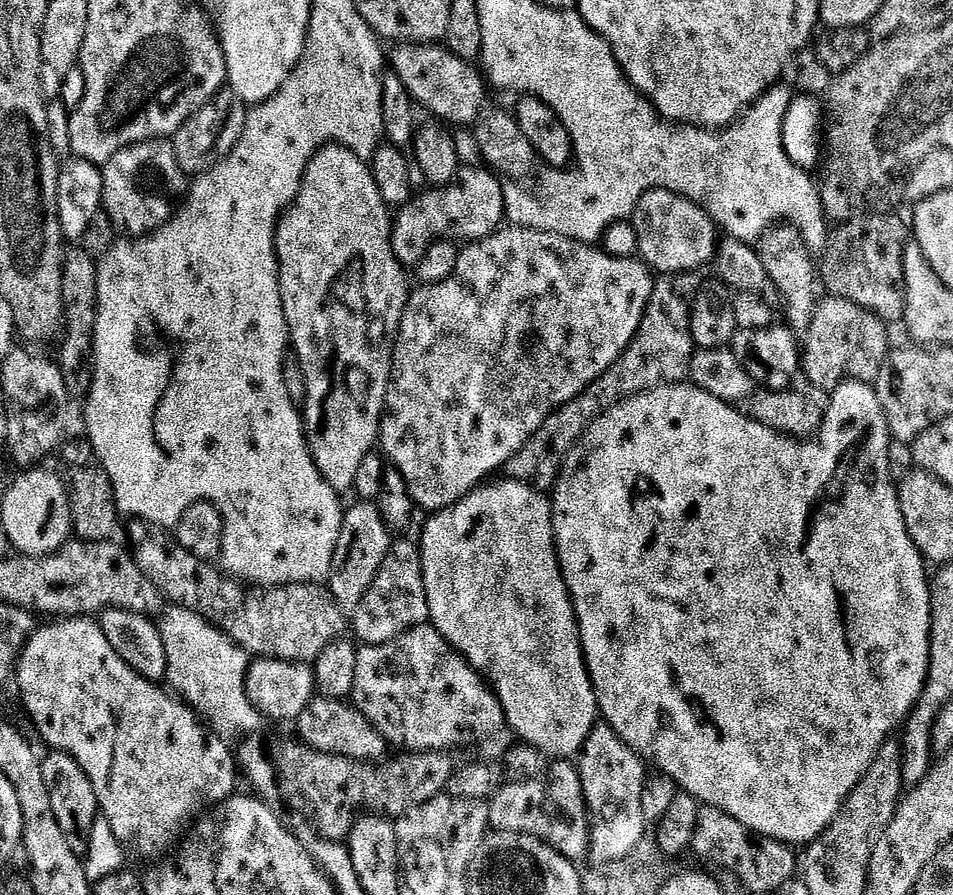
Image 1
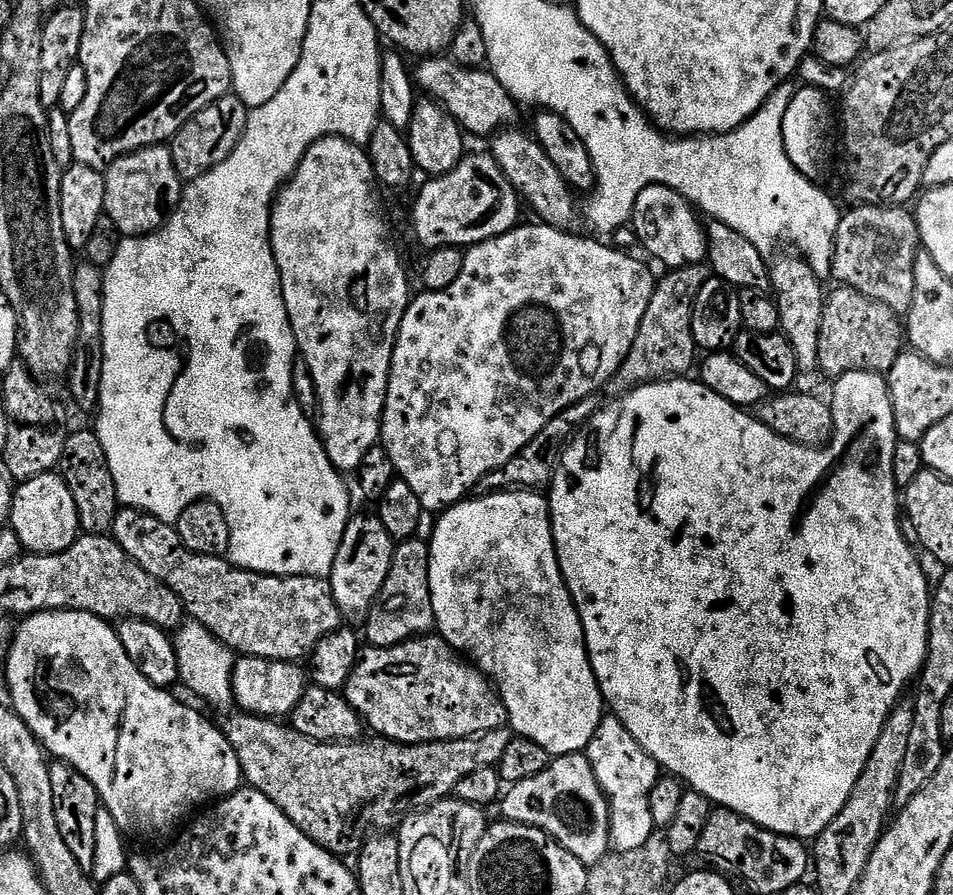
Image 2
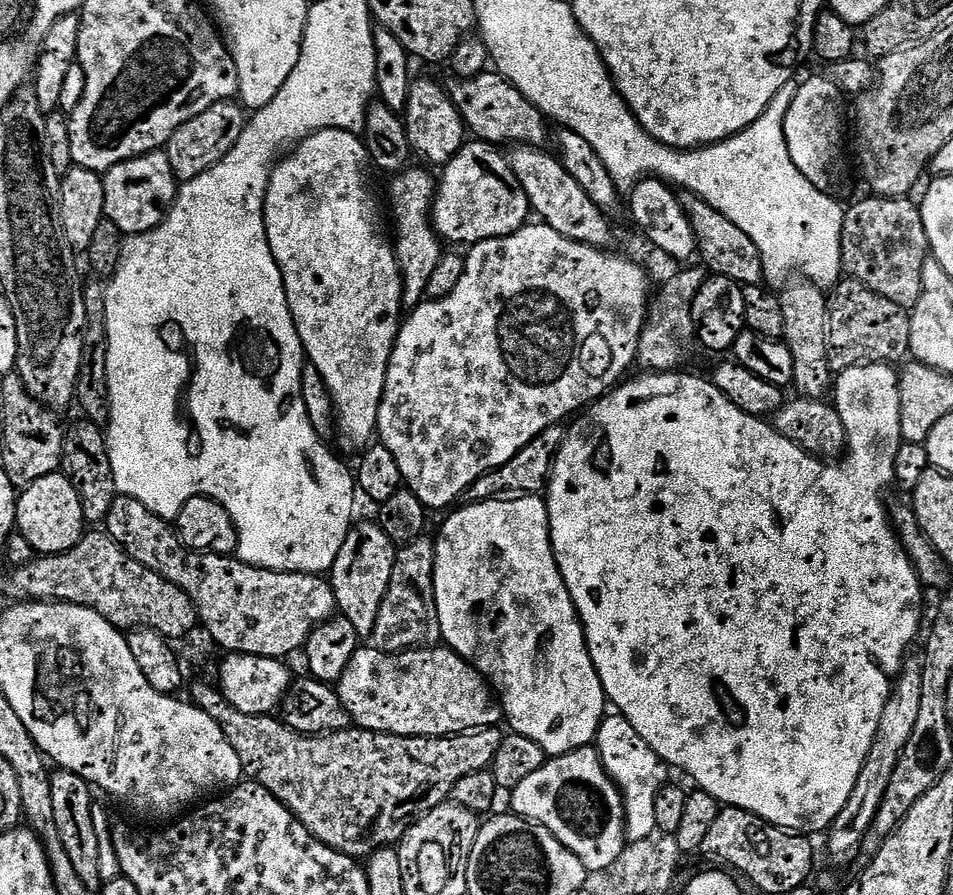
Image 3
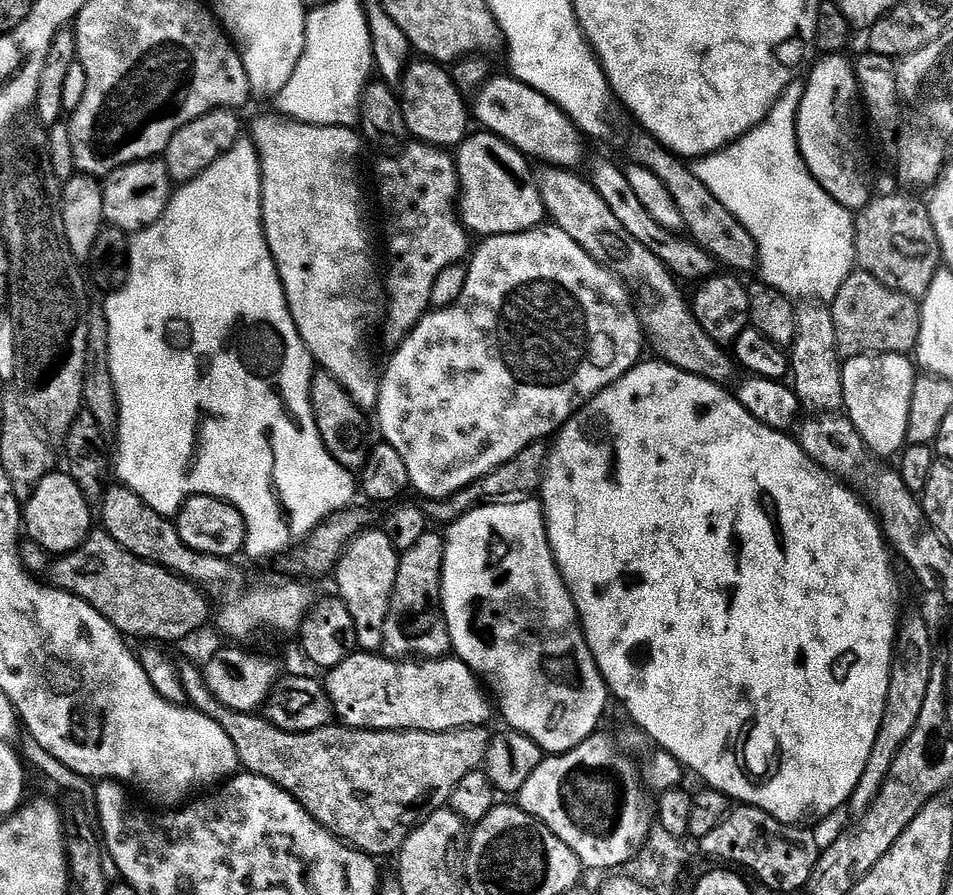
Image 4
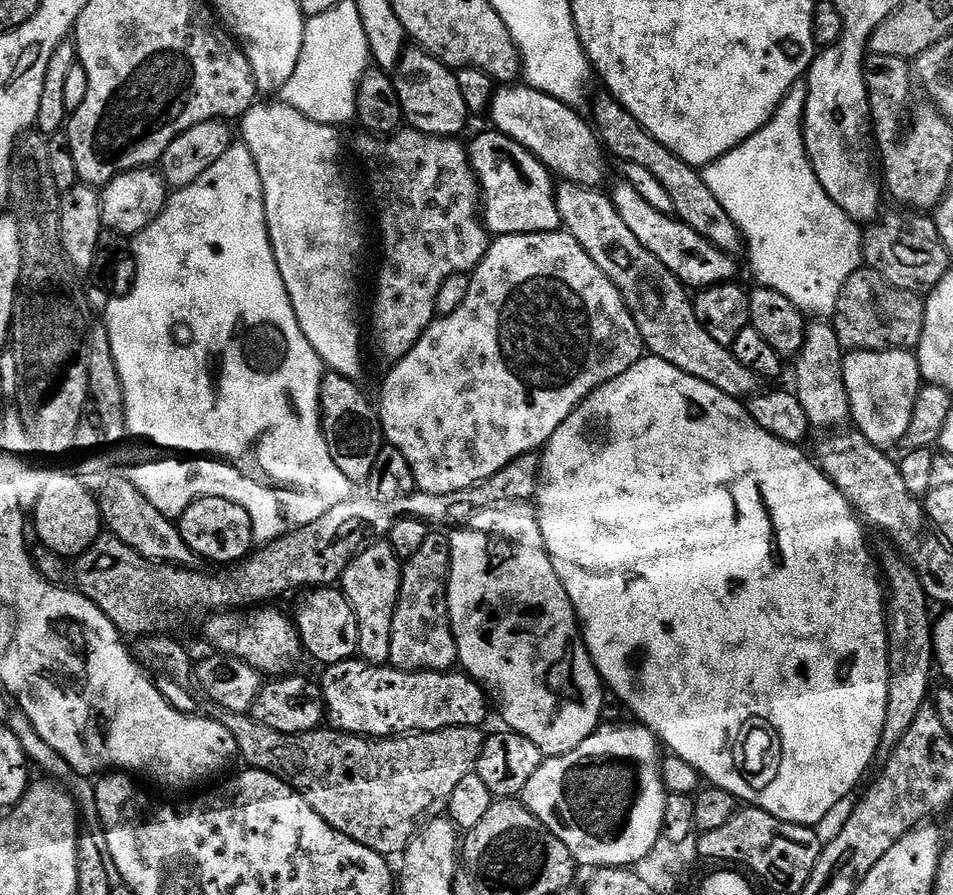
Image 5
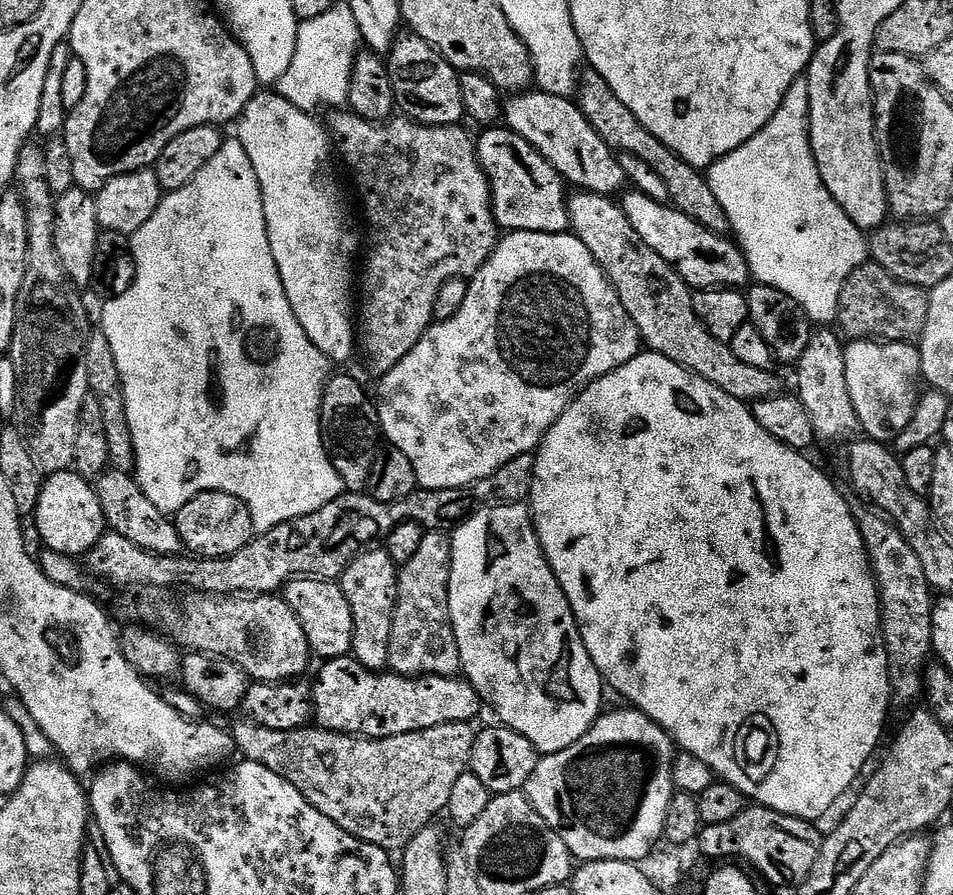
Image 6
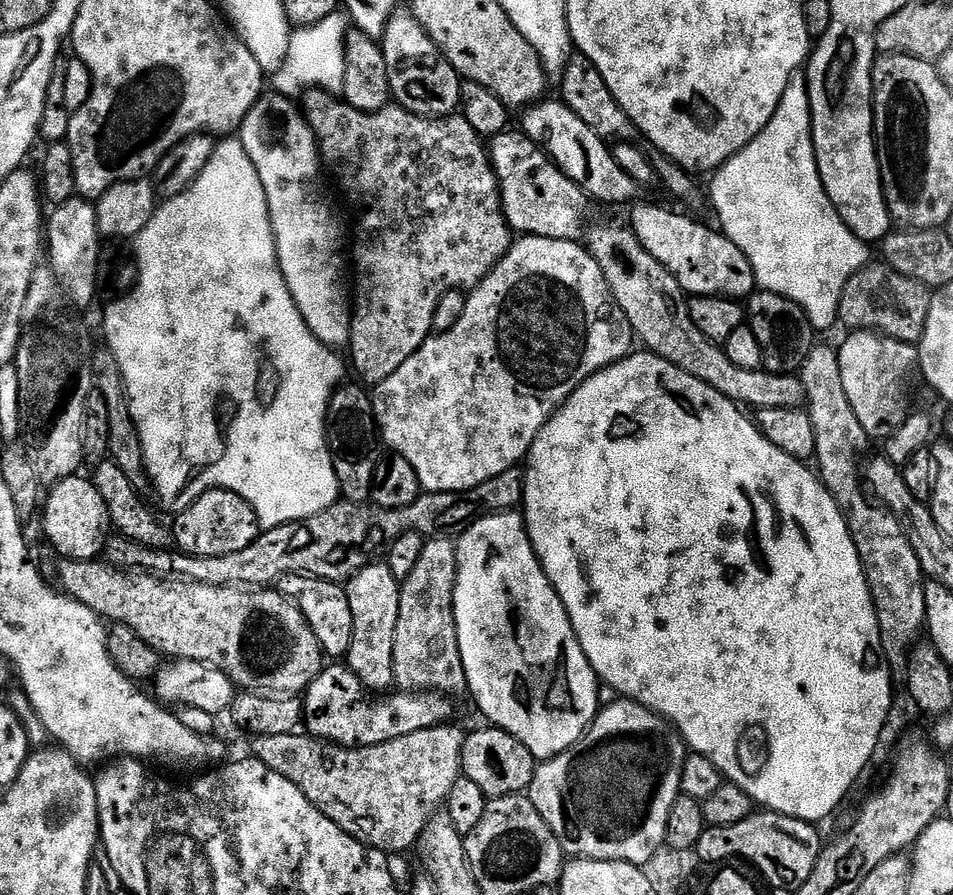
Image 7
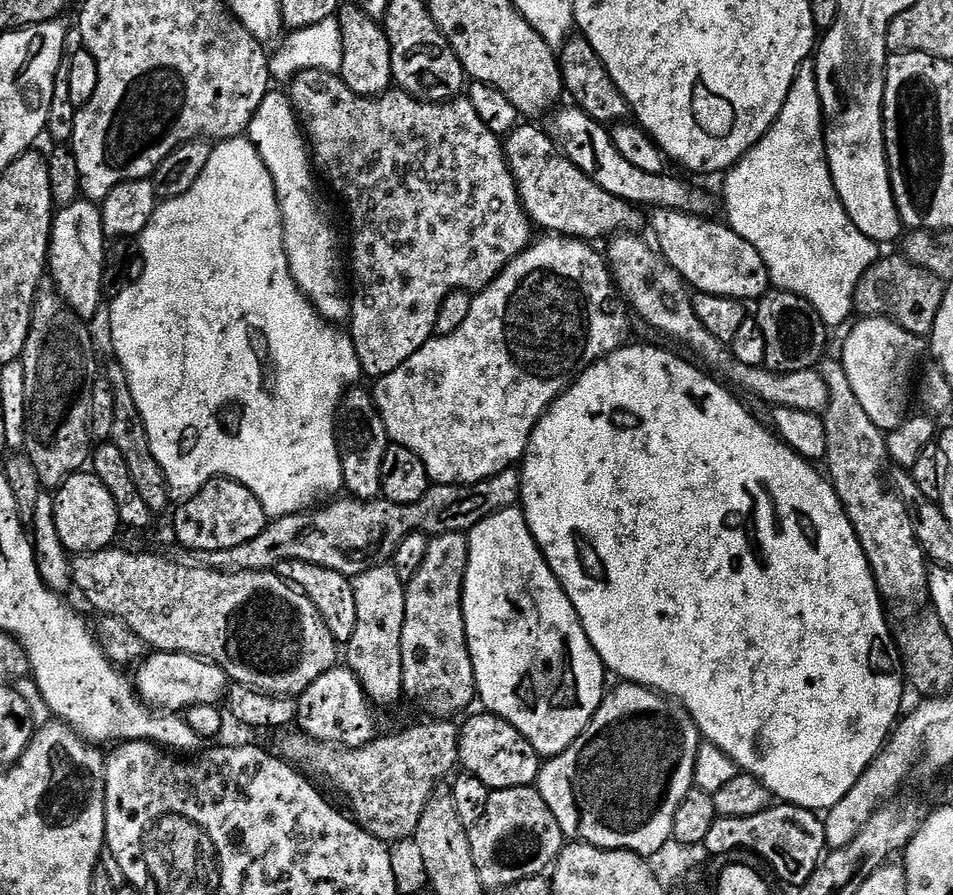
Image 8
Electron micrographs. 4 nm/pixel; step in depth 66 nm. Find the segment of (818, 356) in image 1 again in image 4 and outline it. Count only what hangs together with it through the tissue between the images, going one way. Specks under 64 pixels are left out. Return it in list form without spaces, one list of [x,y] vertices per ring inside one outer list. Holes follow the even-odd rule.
[[[856,270],[846,278],[846,282],[842,282],[842,290],[838,290],[830,307],[836,331],[836,347],[841,357],[851,358],[861,354],[908,356],[915,353],[920,333],[917,297],[896,292],[878,282],[870,273]]]

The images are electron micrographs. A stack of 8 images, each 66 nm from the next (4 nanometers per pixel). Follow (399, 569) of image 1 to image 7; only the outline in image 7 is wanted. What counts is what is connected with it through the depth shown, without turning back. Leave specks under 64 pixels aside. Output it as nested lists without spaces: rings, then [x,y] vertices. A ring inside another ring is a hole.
[[[444,534],[425,539],[422,556],[418,558],[418,562],[400,586],[398,630],[394,630],[394,670],[395,683],[404,690],[443,690],[445,693],[452,694],[455,688],[463,689],[466,684],[454,618],[454,586],[458,558],[456,544],[448,539],[449,537]]]

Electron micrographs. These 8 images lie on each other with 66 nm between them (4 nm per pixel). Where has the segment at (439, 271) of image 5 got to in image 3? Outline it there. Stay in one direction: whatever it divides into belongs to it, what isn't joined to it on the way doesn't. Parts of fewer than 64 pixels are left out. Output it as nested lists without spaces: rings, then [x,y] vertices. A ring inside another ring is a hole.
[[[409,166],[404,171],[395,173],[391,177],[392,185],[388,188],[388,204],[392,207],[392,220],[396,223],[396,261],[404,281],[403,307],[408,310],[425,299],[430,274],[434,274],[442,255],[442,241],[432,227],[430,215],[438,180],[435,175],[431,176],[427,172],[427,167],[424,168]]]

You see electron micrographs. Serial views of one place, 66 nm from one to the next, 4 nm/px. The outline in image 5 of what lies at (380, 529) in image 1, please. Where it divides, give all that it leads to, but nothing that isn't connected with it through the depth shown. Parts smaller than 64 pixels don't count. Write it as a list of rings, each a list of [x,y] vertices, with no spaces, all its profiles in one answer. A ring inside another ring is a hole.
[[[372,542],[353,556],[338,584],[358,620],[358,652],[370,664],[388,664],[390,626],[400,597],[402,561],[387,542]]]

